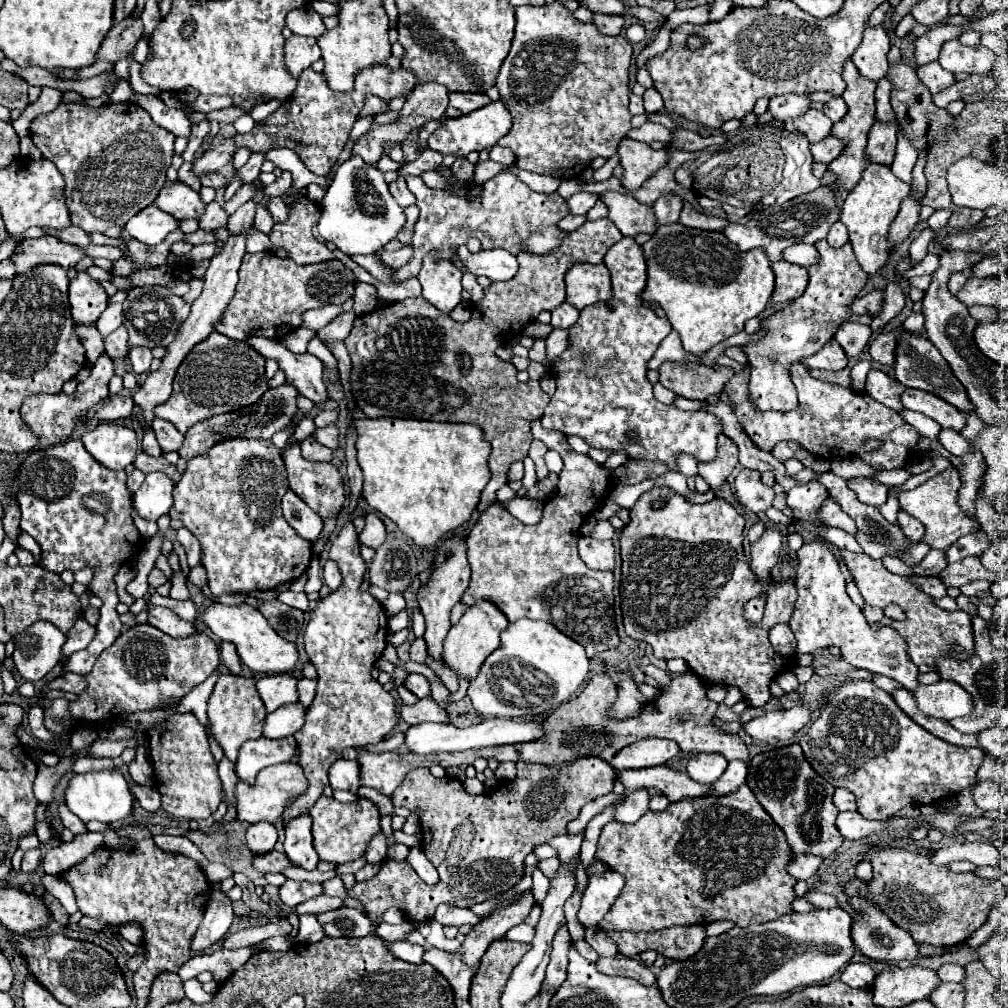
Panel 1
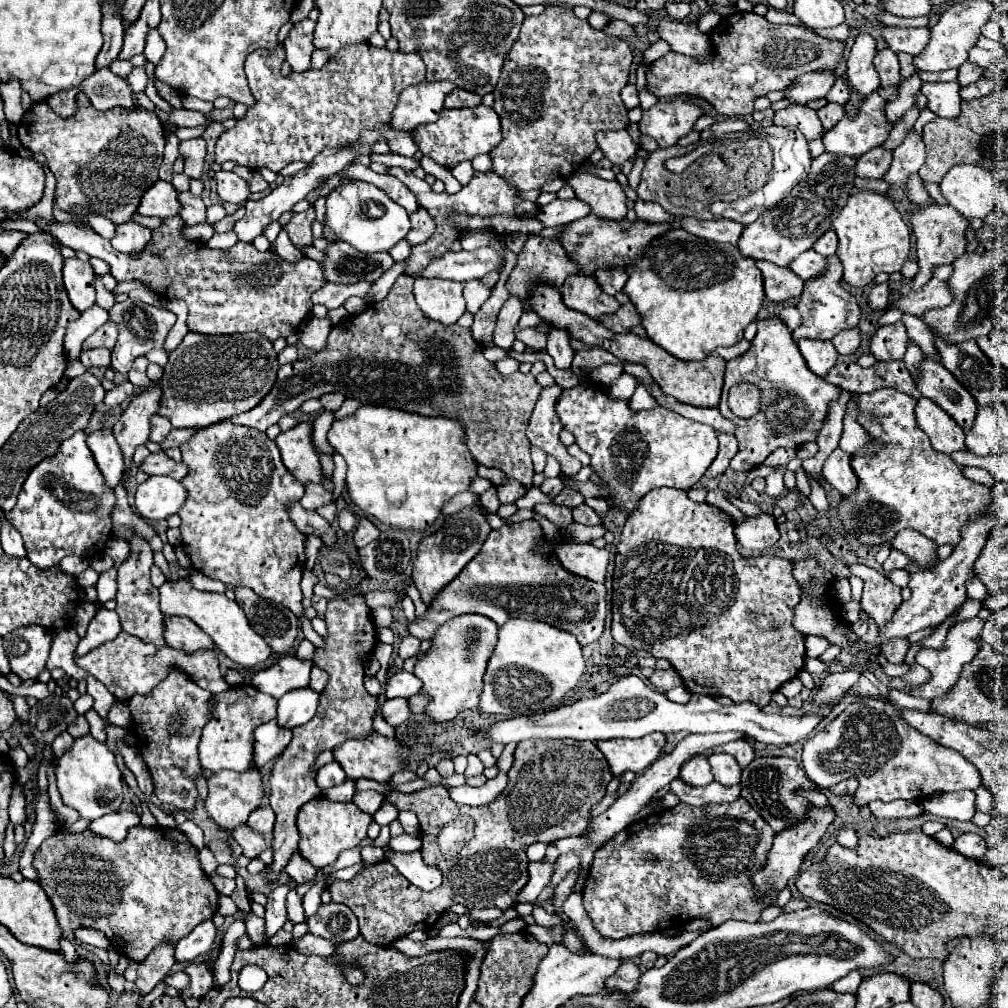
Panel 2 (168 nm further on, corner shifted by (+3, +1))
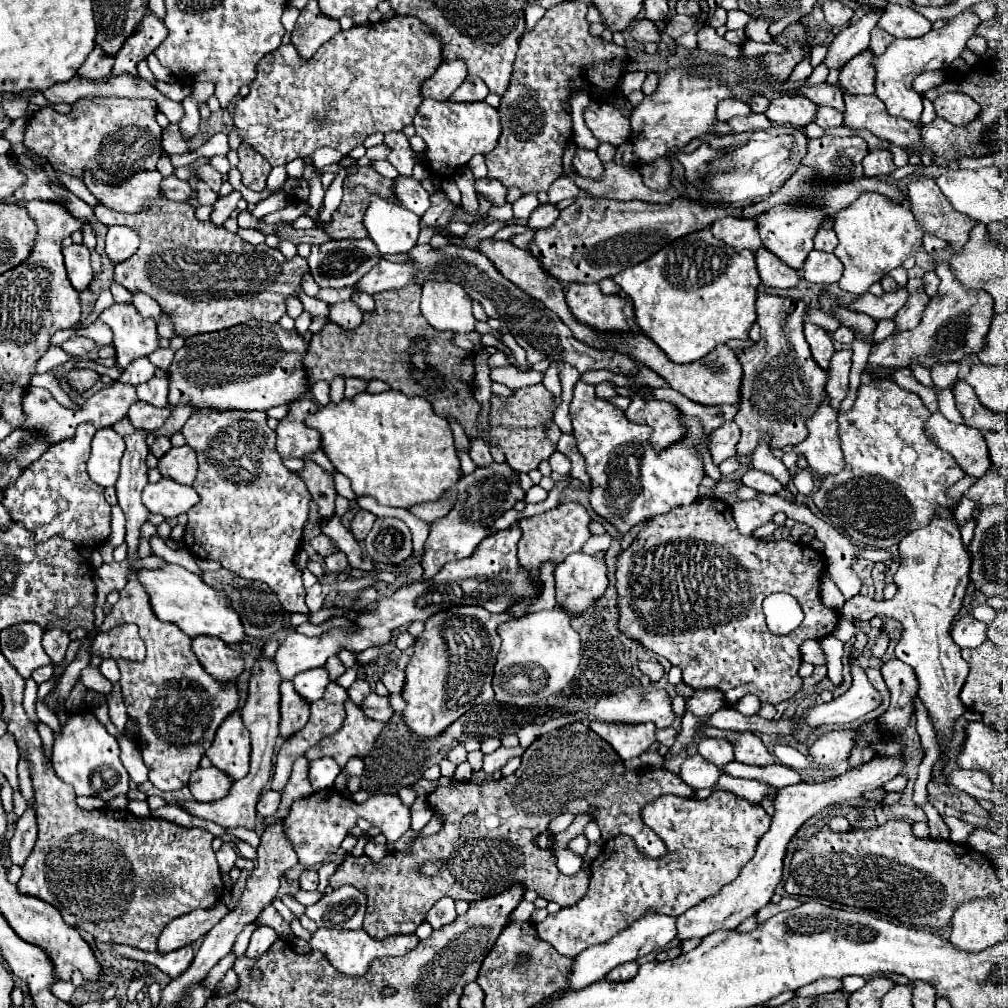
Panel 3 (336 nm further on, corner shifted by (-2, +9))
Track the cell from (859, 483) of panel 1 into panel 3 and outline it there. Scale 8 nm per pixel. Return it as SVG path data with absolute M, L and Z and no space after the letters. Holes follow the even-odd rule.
M829 395L821 401L821 407L809 419L809 435L807 439L793 447L790 453L784 454L782 461L787 468L792 467L798 459L798 454L807 457L811 469L819 475L837 475L843 469L843 451L837 435L837 411L833 411L829 403Z

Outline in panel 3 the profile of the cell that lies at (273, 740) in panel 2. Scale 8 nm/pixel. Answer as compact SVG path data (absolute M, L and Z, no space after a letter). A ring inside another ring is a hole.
M291 681L281 683L281 723L279 731L287 739L295 733L299 733L309 719L309 703L305 699L297 697L297 691L293 691Z

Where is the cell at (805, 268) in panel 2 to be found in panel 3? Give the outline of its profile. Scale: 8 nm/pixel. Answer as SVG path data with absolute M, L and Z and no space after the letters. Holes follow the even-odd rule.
M811 251L807 261L805 261L805 269L803 269L803 277L811 283L837 283L841 279L843 267L841 261L833 255L833 253L823 253L823 251Z

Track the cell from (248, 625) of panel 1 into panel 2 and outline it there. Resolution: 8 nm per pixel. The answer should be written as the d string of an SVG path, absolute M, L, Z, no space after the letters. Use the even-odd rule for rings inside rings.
M190 579L166 581L158 591L160 591L160 609L166 617L180 615L180 617L192 619L206 635L210 635L214 639L216 647L226 657L230 657L234 663L238 663L246 669L254 669L256 665L262 665L272 657L272 647L268 647L264 637L260 637L260 635L256 635L256 631L252 631L242 607L236 601L230 601L226 595L196 591L190 585Z

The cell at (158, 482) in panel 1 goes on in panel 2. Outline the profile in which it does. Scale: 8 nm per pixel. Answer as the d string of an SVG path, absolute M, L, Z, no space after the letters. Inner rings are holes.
M148 477L136 491L136 513L144 519L158 521L178 513L186 501L186 491L180 481L172 477Z

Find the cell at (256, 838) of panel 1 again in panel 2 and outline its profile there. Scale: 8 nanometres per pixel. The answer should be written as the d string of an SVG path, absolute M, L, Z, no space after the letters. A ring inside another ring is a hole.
M260 807L248 817L248 827L260 835L274 831L274 811L270 807Z

